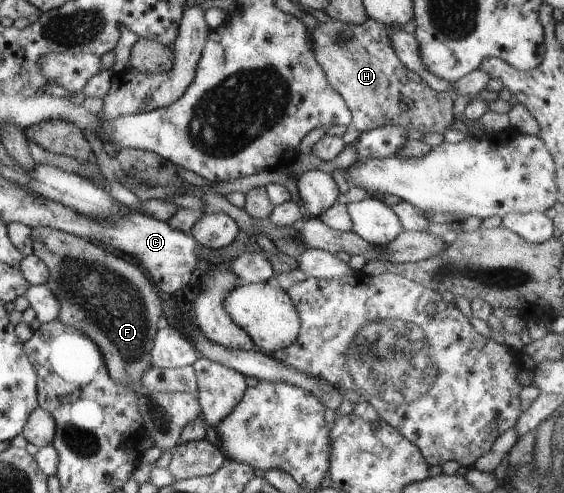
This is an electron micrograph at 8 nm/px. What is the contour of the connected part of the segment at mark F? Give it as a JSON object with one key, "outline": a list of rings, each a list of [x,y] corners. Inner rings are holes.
{"outline":[[[35,227],[31,231],[33,254],[41,259],[49,269],[46,285],[60,302],[58,320],[84,332],[102,352],[109,376],[117,386],[134,393],[147,389],[143,383],[146,370],[151,366],[152,344],[163,321],[161,298],[158,288],[138,265],[124,261],[122,257],[109,253],[84,238],[48,227]]]}

